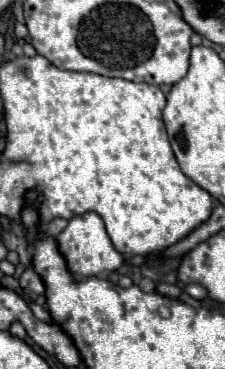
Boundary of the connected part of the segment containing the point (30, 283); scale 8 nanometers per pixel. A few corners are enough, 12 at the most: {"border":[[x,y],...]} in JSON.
{"border":[[32,268],[18,278],[20,288],[44,294],[44,282]]}

